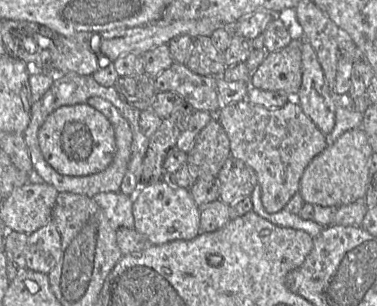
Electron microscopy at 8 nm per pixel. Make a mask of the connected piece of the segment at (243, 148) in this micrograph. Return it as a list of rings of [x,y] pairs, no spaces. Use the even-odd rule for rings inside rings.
[[[291,99],[283,107],[267,109],[242,100],[222,106],[216,114],[229,141],[231,156],[247,163],[256,173],[265,210],[276,213],[299,192],[304,170],[326,147],[326,135]]]

